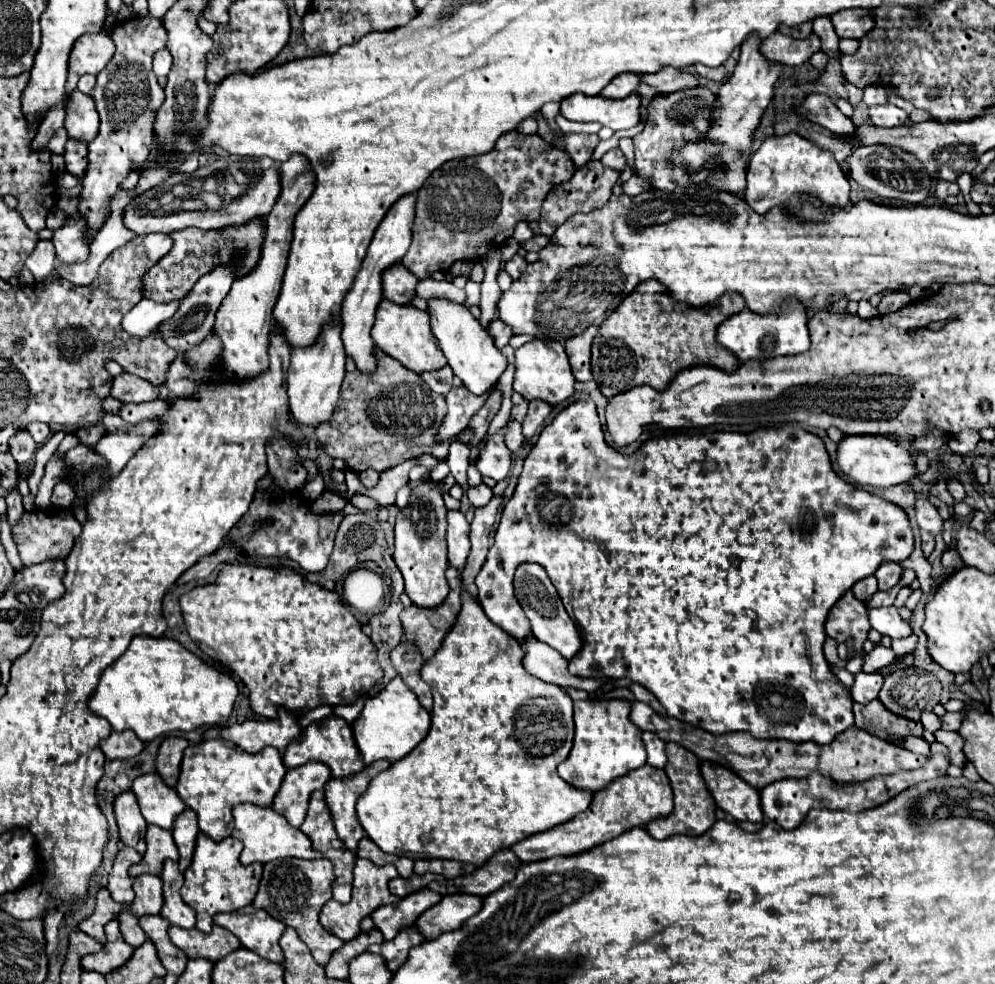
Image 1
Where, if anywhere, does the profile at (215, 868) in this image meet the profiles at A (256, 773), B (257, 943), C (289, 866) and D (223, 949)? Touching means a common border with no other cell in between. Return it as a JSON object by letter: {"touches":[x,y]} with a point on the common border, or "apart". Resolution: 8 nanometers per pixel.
{"A":{"touches":[211,838]},"B":{"touches":[229,912]},"C":{"touches":[258,883]},"D":{"touches":[203,931]}}

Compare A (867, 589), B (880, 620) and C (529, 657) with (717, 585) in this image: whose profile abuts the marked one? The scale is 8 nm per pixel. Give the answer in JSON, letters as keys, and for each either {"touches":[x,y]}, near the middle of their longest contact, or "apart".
{"A":{"touches":[861,578]},"B":"apart","C":{"touches":[571,673]}}

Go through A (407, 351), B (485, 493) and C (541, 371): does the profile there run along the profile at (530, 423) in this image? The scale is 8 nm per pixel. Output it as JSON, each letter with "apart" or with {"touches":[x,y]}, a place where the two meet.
{"A":"apart","B":"apart","C":{"touches":[542,400]}}

